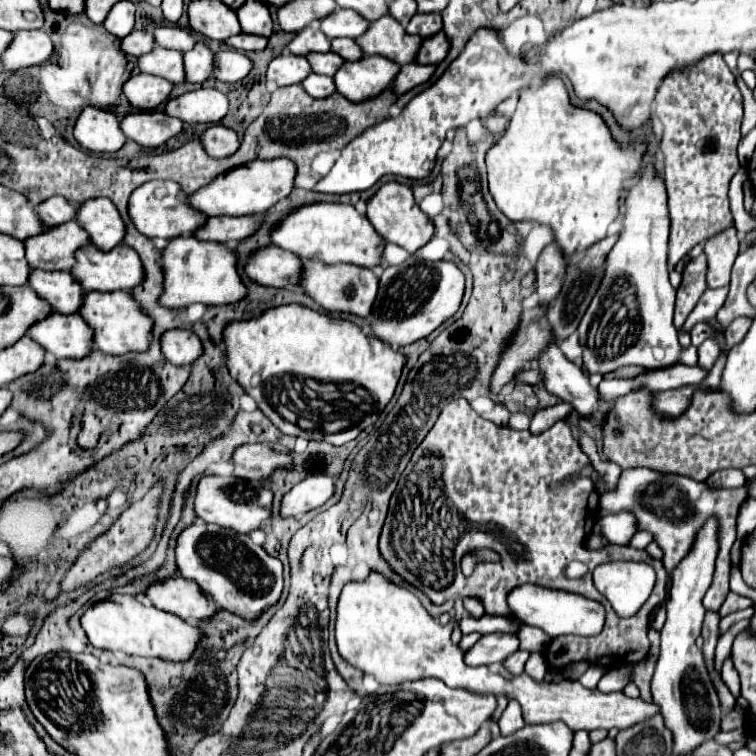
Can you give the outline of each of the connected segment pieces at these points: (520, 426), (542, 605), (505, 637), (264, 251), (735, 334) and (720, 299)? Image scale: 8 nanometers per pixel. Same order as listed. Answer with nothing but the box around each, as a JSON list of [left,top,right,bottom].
[[508,412,530,430],[508,584,604,638],[464,632,518,666],[244,246,302,288],[726,318,752,348],[682,288,728,332]]

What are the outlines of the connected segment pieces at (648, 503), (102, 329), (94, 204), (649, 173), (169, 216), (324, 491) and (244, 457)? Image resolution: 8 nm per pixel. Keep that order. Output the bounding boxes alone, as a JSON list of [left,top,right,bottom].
[[600,468,748,610],[78,292,152,354],[76,198,124,250],[578,162,698,374],[128,180,206,238],[280,476,334,518],[232,444,290,480]]

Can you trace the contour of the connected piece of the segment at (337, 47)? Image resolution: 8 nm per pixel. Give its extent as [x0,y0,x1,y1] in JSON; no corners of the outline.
[330,38,362,60]

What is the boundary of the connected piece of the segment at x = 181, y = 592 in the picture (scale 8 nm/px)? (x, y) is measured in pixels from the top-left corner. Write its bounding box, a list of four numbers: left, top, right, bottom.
[144,574,218,622]

